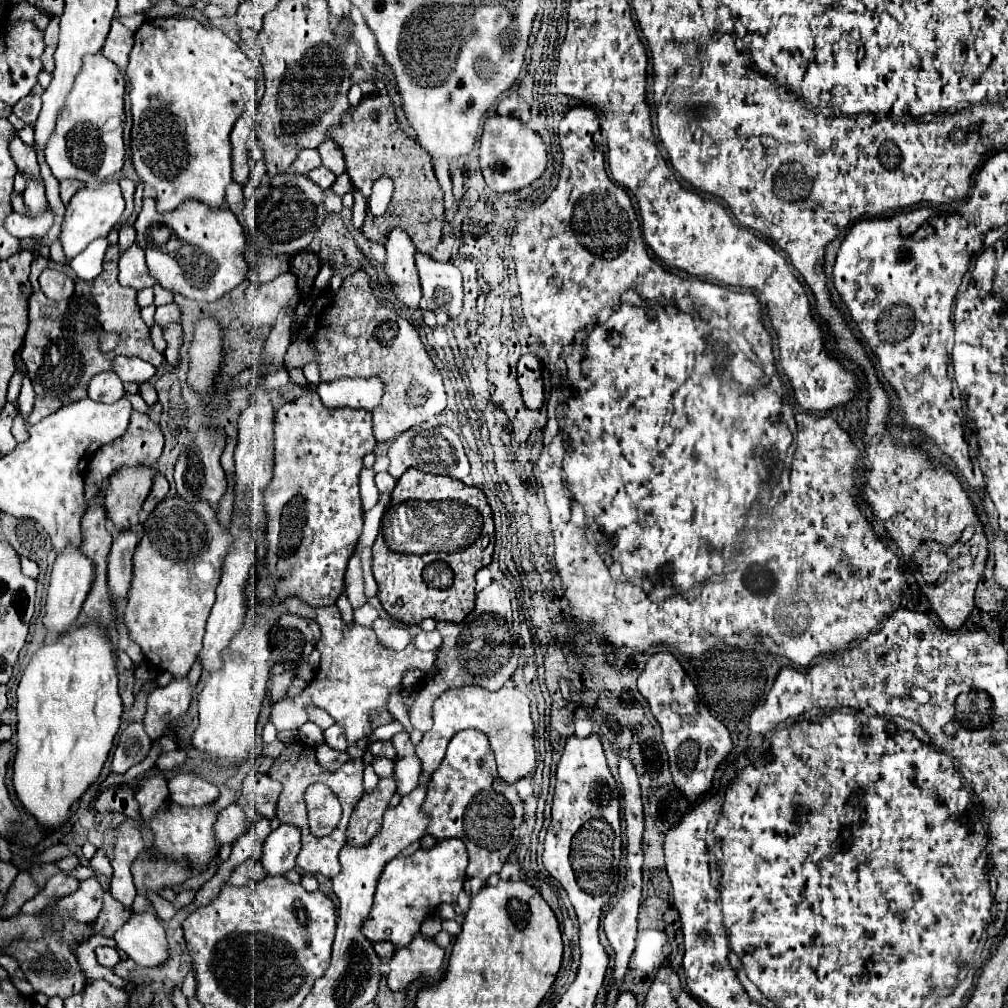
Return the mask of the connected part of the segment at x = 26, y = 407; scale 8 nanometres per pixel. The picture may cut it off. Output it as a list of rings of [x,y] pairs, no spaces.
[[[25,377],[23,385],[21,385],[21,393],[19,393],[19,411],[23,415],[23,421],[27,421],[27,417],[33,411],[33,399],[35,399],[35,393],[33,393],[31,381]]]

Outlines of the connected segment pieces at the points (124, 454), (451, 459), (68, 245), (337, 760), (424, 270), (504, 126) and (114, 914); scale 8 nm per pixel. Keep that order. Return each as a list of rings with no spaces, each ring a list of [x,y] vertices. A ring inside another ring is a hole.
[[[133,411],[127,433],[125,433],[123,437],[115,439],[113,443],[107,443],[103,449],[99,449],[99,453],[95,453],[95,457],[93,457],[91,463],[89,463],[85,481],[91,479],[91,481],[95,481],[97,485],[101,485],[101,483],[109,477],[109,473],[121,469],[123,465],[139,465],[139,463],[153,465],[153,463],[157,463],[157,459],[161,457],[163,445],[165,445],[165,437],[163,437],[163,431],[161,431],[159,423],[153,421],[147,413]]]
[[[427,423],[415,425],[409,431],[405,431],[403,435],[399,435],[393,445],[389,447],[389,473],[399,479],[409,467],[417,467],[425,473],[433,473],[433,475],[447,475],[453,479],[459,479],[463,483],[471,483],[469,477],[469,459],[465,455],[463,443],[459,439],[459,433],[455,427],[445,427],[445,425],[437,425],[431,427]]]
[[[107,181],[97,187],[83,187],[81,191],[77,191],[65,209],[65,221],[61,229],[61,243],[67,259],[73,259],[77,253],[81,253],[93,239],[107,237],[107,233],[117,223],[121,223],[123,211],[125,211],[125,201],[117,181]]]
[[[321,743],[317,749],[317,761],[319,765],[325,765],[325,769],[329,771],[335,771],[339,769],[345,761],[349,761],[349,753],[347,751],[337,751],[337,749],[331,749],[327,743]]]
[[[417,253],[417,269],[421,277],[423,303],[427,311],[447,311],[459,315],[463,311],[461,271],[451,263],[439,263],[429,255]]]
[[[493,115],[485,121],[481,145],[479,145],[479,161],[483,169],[485,183],[489,189],[505,193],[505,191],[517,191],[527,185],[531,185],[535,179],[539,179],[547,165],[547,151],[543,139],[531,131],[527,125],[523,125],[517,117],[501,117]]]
[[[111,893],[103,895],[103,909],[93,923],[91,935],[101,935],[101,937],[113,937],[113,933],[133,915],[133,909],[125,907],[121,901],[117,901]]]

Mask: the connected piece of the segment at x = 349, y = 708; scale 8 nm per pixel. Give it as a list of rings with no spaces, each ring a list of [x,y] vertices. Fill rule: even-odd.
[[[287,597],[285,609],[289,613],[309,617],[319,623],[321,639],[317,641],[317,651],[321,653],[321,665],[315,679],[309,683],[307,693],[303,693],[303,697],[297,697],[295,701],[279,701],[273,705],[271,721],[277,727],[277,731],[301,727],[307,721],[303,707],[307,703],[313,703],[325,709],[337,723],[343,723],[349,743],[359,741],[365,733],[373,731],[373,727],[369,725],[369,711],[373,707],[385,707],[389,691],[393,687],[401,687],[401,679],[405,671],[421,669],[423,673],[427,673],[435,663],[435,651],[423,653],[413,643],[409,643],[401,651],[381,647],[375,639],[373,629],[361,625],[345,625],[341,621],[337,605],[311,607],[297,597]]]

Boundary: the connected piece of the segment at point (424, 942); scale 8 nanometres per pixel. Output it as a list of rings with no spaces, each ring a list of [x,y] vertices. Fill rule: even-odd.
[[[425,935],[415,937],[415,941],[411,941],[411,945],[395,949],[395,955],[389,961],[389,967],[391,967],[391,971],[387,975],[389,989],[407,991],[413,981],[423,981],[423,983],[437,981],[443,975],[443,959],[445,959],[445,951],[441,947],[437,947],[431,939],[427,939]]]

